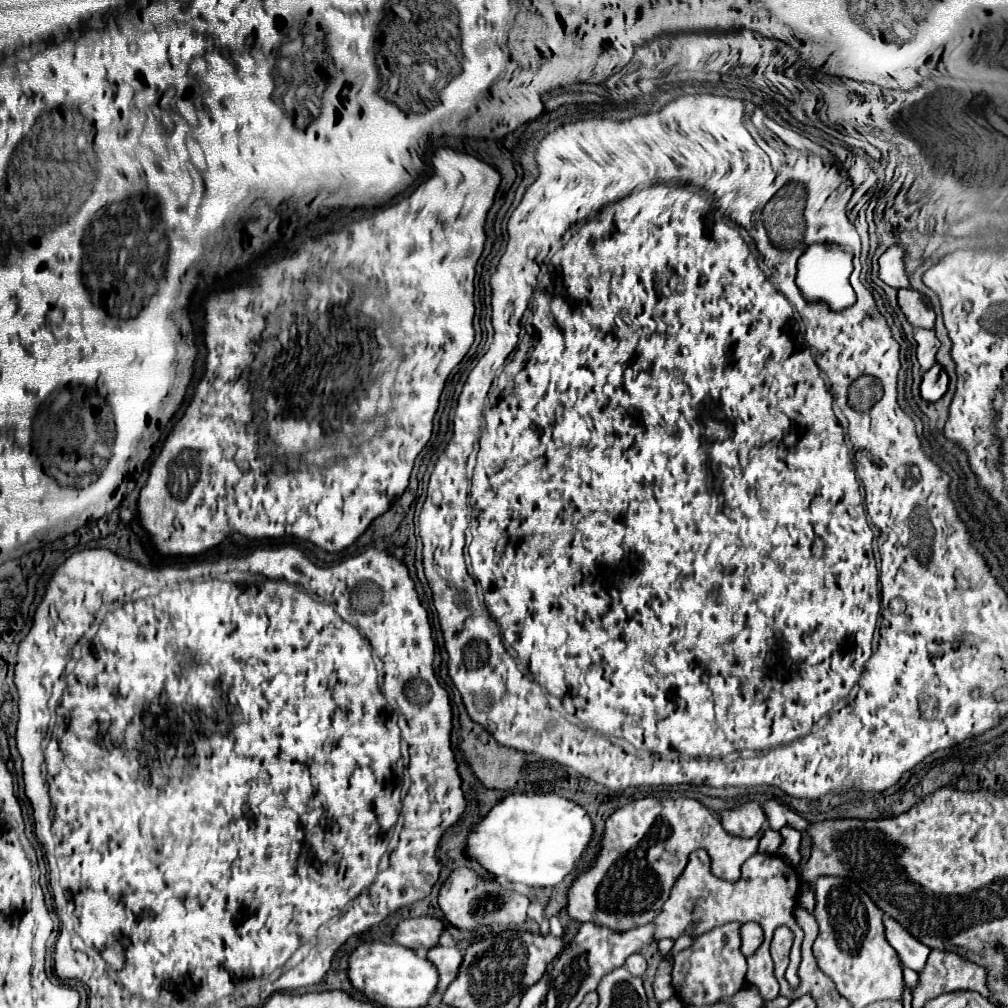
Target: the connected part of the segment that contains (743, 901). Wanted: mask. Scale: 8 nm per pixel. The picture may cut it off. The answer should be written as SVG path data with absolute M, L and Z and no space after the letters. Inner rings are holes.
M694 850L688 858L688 866L684 868L684 874L680 874L680 878L674 882L668 902L664 904L662 912L654 918L656 940L662 940L662 938L676 940L686 932L690 932L692 938L698 938L700 934L706 934L708 930L722 926L724 922L740 922L740 924L756 922L756 924L760 924L764 930L764 942L760 944L756 954L752 954L748 958L746 980L750 984L756 984L764 998L764 984L758 984L758 970L760 970L760 974L762 972L768 974L768 970L772 966L772 964L768 964L768 958L770 958L768 946L770 946L772 934L778 926L788 926L794 932L794 950L790 952L786 980L788 980L790 988L796 988L800 984L800 976L798 976L800 942L804 936L804 934L800 934L800 928L796 926L796 916L792 914L792 910L796 908L796 902L798 902L796 900L798 892L800 892L800 878L798 878L796 870L790 864L784 864L784 860L780 856L760 854L760 852L750 856L740 882L730 884L730 882L718 880L710 874L710 858L704 850Z

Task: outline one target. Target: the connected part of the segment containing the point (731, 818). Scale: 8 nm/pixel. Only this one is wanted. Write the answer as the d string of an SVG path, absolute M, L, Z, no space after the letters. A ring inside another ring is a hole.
M742 802L730 810L722 810L720 820L724 830L746 838L760 834L762 826L766 824L766 816L758 802Z

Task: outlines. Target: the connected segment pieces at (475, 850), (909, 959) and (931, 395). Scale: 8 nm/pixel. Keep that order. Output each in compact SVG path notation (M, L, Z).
M510 794L502 798L492 810L482 816L474 828L468 834L466 842L466 854L468 858L476 860L488 874L494 878L504 876L510 882L520 882L524 886L534 886L534 888L552 888L566 874L570 874L580 862L580 856L584 854L584 848L588 840L592 838L592 822L576 802L554 796L554 794Z
M892 918L884 920L884 928L886 928L886 940L898 952L900 962L920 972L926 964L930 948L918 942L912 934L908 934L908 930L904 930L904 926L900 926L900 922Z
M938 362L928 370L924 372L922 376L922 384L920 384L920 396L928 402L936 402L944 396L944 392L948 390L948 374L944 370L944 366L940 366Z

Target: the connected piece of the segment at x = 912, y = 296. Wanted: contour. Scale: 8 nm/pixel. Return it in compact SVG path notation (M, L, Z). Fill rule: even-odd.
M912 288L898 290L898 304L914 328L934 328L936 314L920 292Z

